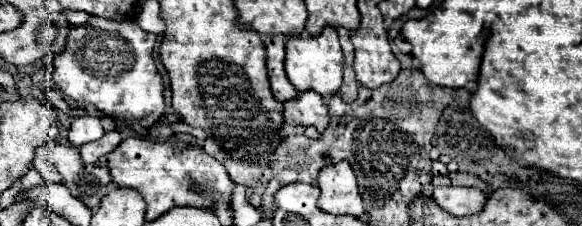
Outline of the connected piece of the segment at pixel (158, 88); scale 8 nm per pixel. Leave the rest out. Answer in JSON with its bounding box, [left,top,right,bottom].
[54,18,164,128]

